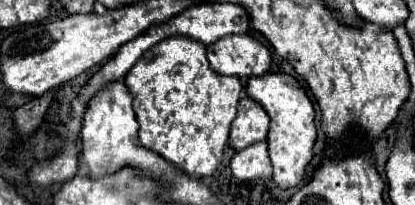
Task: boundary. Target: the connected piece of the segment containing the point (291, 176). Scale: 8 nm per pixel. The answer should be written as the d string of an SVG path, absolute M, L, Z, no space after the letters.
M270 72L264 76L252 76L246 84L246 96L256 100L270 116L270 132L268 132L268 152L274 166L274 180L280 188L296 186L306 166L312 158L312 146L316 142L316 126L314 126L314 106L308 98L306 90L300 82L284 72Z

